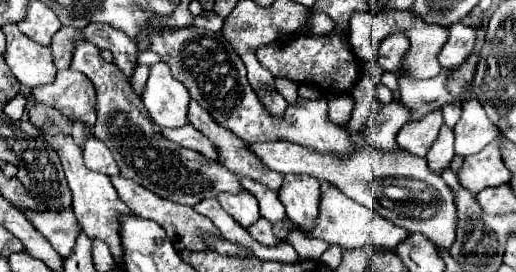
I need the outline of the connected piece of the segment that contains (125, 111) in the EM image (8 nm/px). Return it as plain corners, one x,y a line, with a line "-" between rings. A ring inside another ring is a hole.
85,40
79,42
79,46
75,48
75,54
73,54
71,70
83,72
95,84
95,90
97,90
97,122
93,126
93,134
113,152
113,158
119,166
121,176
135,180
137,184
155,192
161,198
167,198
167,200
173,200
173,202
185,204
185,206
195,206
197,202
201,202
205,198
215,198
221,192
239,192
241,190
237,176
231,170
227,170
223,164
209,160
203,154
189,150
189,148
183,148
183,146
179,146
179,152
167,152
165,146
169,146
169,142
161,136
161,128
157,124
153,124
153,120
149,120
149,112
145,112
141,96
137,96
133,92
129,80
123,76
123,72
115,64
109,64
101,58
97,46
93,46

